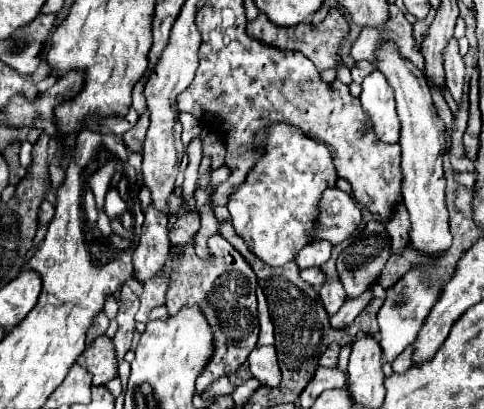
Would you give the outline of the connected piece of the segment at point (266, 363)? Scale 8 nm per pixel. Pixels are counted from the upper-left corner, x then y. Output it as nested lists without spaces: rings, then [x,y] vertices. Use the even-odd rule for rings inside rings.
[[[273,345],[267,347],[255,347],[247,359],[249,371],[253,377],[267,387],[277,387],[281,381],[281,369],[277,361],[277,351]]]

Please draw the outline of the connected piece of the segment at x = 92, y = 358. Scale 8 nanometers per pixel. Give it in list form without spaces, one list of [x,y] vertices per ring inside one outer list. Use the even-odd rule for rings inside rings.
[[[107,335],[97,337],[83,353],[93,375],[93,385],[105,385],[117,377],[115,347]]]

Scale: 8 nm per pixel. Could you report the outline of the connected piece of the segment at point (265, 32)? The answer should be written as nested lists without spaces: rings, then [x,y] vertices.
[[[331,9],[329,15],[325,17],[325,21],[319,23],[319,25],[299,23],[299,25],[293,25],[293,27],[273,25],[265,13],[259,13],[259,17],[255,21],[247,23],[247,31],[249,31],[249,35],[253,35],[255,39],[259,39],[267,45],[273,45],[273,47],[279,47],[279,49],[301,51],[319,69],[329,69],[329,67],[335,67],[335,63],[339,61],[339,43],[349,33],[349,25],[347,25],[347,21],[345,21],[345,17],[339,9]]]

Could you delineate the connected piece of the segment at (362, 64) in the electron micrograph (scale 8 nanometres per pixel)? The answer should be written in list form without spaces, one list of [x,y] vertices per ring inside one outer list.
[[[357,61],[357,63],[351,67],[353,83],[361,83],[361,81],[363,81],[363,77],[365,77],[369,71],[373,71],[373,69],[375,69],[375,65],[373,65],[373,63],[369,63],[369,61]]]

